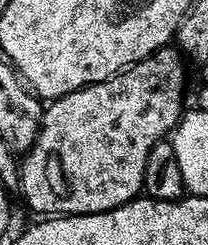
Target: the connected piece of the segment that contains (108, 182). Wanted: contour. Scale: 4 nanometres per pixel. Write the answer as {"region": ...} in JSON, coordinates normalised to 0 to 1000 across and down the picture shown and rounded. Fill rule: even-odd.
{"region":[[[793,188],[731,216],[692,245],[668,245],[659,261],[625,278],[591,282],[534,310],[519,327],[495,327],[466,343],[418,343],[409,359],[356,367],[337,384],[288,392],[274,408],[245,412],[212,445],[212,473],[192,486],[192,527],[183,563],[163,596],[144,596],[135,616],[111,624],[96,653],[96,784],[115,816],[159,849],[173,873],[284,873],[293,882],[389,882],[438,865],[505,865],[534,849],[587,841],[606,824],[659,812],[678,796],[692,763],[692,714],[702,710],[702,645],[721,633],[721,612],[760,576],[793,567],[841,527],[865,498],[865,478],[894,453],[885,429],[885,355],[904,343],[904,278],[885,265],[885,245],[865,233],[865,212],[832,188]]]}

